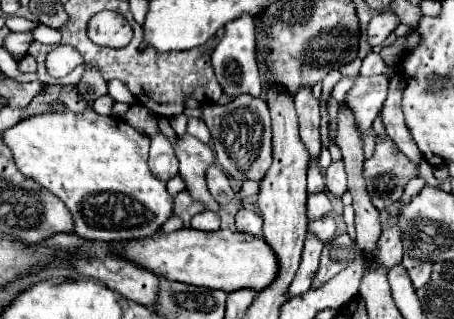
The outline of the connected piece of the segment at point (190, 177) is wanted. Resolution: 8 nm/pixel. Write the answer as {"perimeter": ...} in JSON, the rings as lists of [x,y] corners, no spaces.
{"perimeter":[[[189,133],[183,137],[177,137],[177,143],[173,147],[179,159],[179,173],[185,179],[187,191],[191,193],[191,197],[205,203],[209,211],[219,211],[219,205],[209,195],[207,185],[205,185],[205,171],[215,161],[211,147],[201,143]]]}

